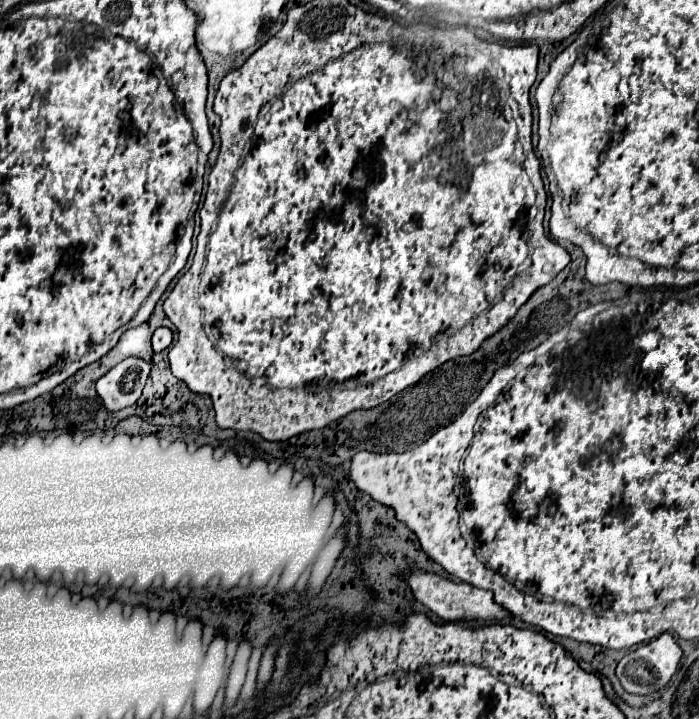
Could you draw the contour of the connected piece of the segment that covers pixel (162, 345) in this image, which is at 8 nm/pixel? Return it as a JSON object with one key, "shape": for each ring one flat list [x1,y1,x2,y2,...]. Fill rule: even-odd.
{"shape":[[157,328,153,332,153,352,163,352,171,344,171,330,169,328]]}

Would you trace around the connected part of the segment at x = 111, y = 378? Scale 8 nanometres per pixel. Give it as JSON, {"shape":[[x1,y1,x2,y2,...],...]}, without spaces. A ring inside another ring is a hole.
{"shape":[[131,356,97,380,97,394,109,410,133,406,149,378,151,362]]}

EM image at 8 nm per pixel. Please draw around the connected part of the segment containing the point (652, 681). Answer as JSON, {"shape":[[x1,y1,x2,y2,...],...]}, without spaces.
{"shape":[[661,634,659,638,639,646,637,650,623,656,619,666,617,666,617,678,629,694,639,694,639,696,655,694,669,684,669,680,677,672,677,666,681,662,681,658,683,658,683,650,679,648,677,640,671,634]]}

